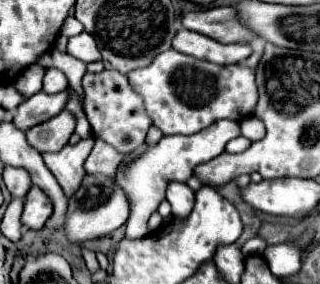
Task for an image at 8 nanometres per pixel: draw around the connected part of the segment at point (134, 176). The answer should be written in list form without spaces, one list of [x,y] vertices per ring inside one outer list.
[[[217,120],[209,128],[191,134],[191,136],[163,136],[155,146],[149,146],[137,160],[127,164],[125,168],[119,166],[115,182],[127,192],[131,202],[131,216],[127,220],[125,236],[129,240],[137,240],[147,236],[147,218],[157,210],[159,202],[165,198],[165,190],[169,182],[185,182],[193,176],[193,168],[203,164],[225,150],[225,144],[239,136],[239,122],[235,120]]]

